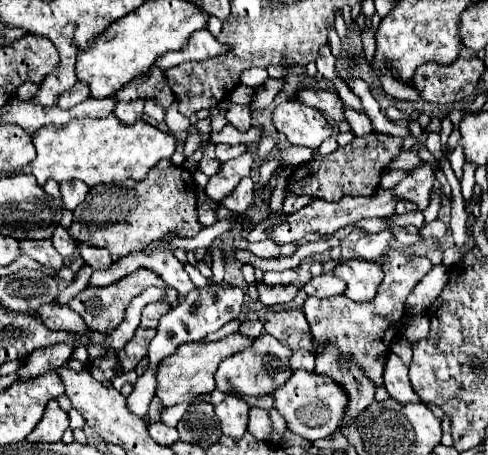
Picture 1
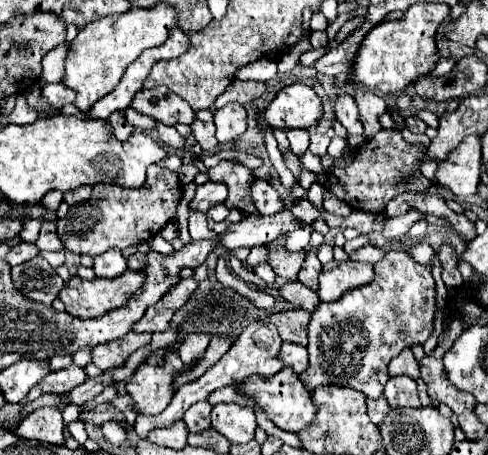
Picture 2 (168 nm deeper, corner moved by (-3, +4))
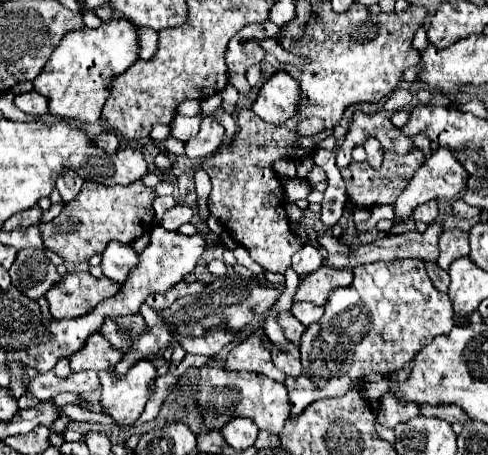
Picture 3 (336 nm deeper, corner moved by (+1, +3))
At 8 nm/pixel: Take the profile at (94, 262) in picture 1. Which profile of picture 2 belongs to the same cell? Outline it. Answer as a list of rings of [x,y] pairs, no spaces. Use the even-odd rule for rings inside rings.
[[[111,248],[111,250],[103,252],[101,256],[95,256],[93,270],[101,278],[117,278],[127,270],[127,258],[123,256],[121,250]]]

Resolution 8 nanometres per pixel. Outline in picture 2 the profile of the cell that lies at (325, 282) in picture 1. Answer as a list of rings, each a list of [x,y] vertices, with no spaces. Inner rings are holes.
[[[309,250],[307,256],[305,256],[305,262],[303,262],[303,268],[301,268],[301,272],[299,272],[299,282],[305,284],[307,288],[317,290],[319,270],[321,270],[321,262],[319,262],[319,258],[317,258],[317,252]]]

